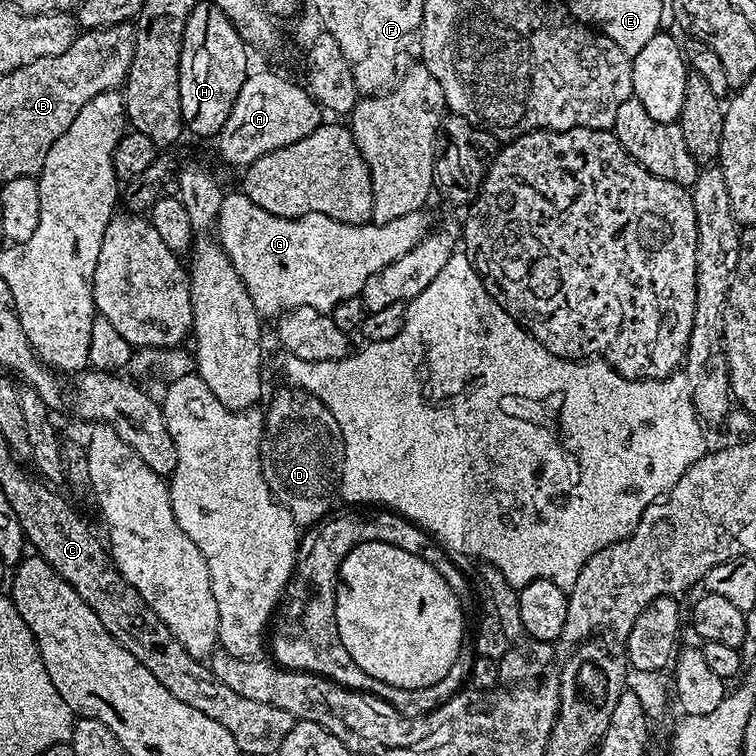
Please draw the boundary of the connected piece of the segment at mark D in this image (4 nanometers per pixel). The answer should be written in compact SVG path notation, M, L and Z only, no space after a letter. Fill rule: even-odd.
M284 386L264 412L264 441L260 443L260 465L273 498L286 510L290 510L297 526L319 525L333 511L332 499L335 501L338 496L340 466L343 462L344 442L340 438L338 422L334 422L334 414L330 414L327 406L308 392Z

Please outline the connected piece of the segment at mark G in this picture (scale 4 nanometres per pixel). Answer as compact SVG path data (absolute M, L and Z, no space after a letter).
M243 191L228 192L222 198L222 206L218 210L218 218L214 235L226 250L234 270L242 278L250 298L254 302L261 317L279 317L295 308L313 308L316 311L331 313L338 302L351 296L359 296L362 286L366 286L366 278L370 274L378 274L382 266L390 266L402 254L414 250L418 242L428 235L430 225L423 211L406 214L406 218L396 218L394 222L378 224L343 224L326 214L311 212L305 216L275 216L262 206L254 206Z

